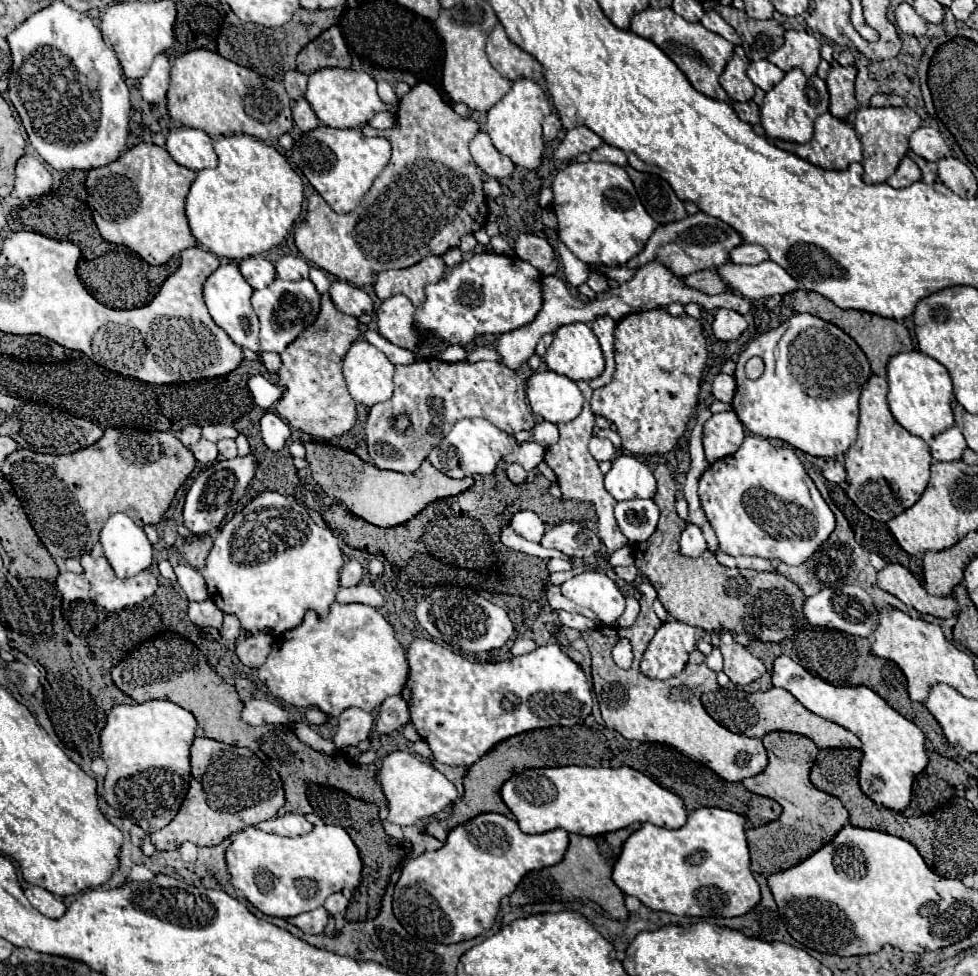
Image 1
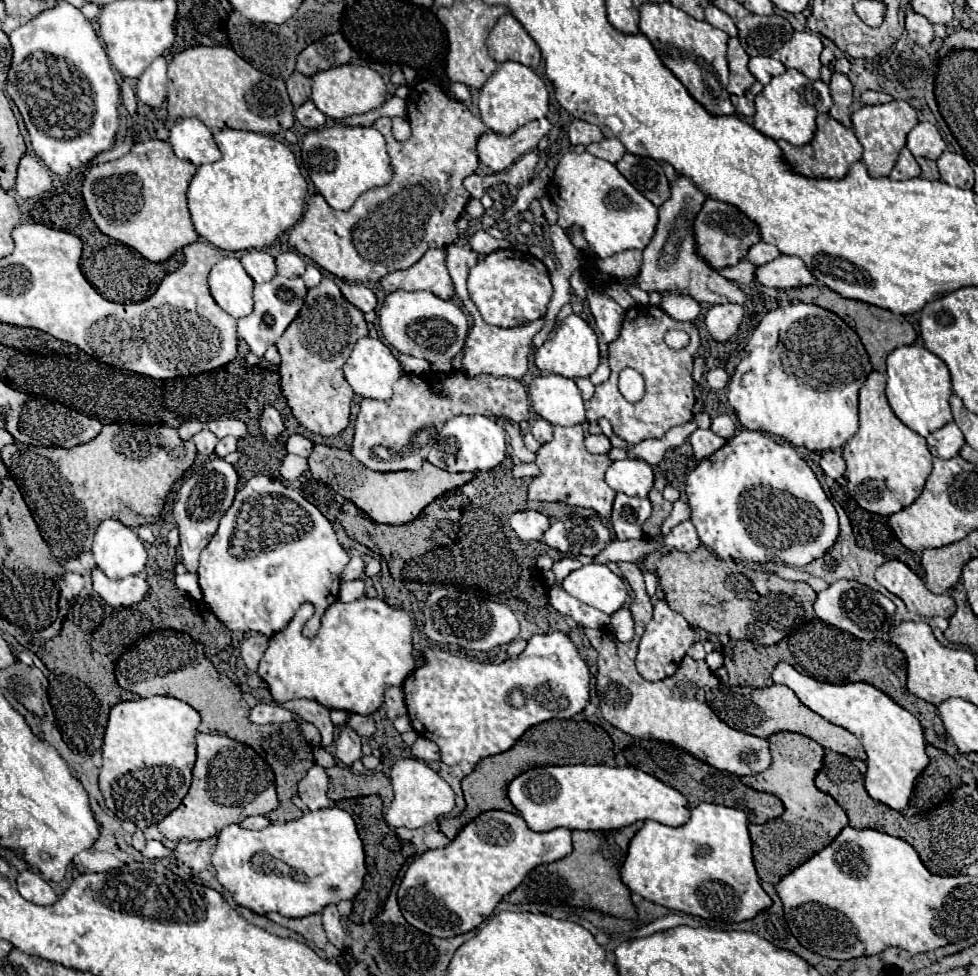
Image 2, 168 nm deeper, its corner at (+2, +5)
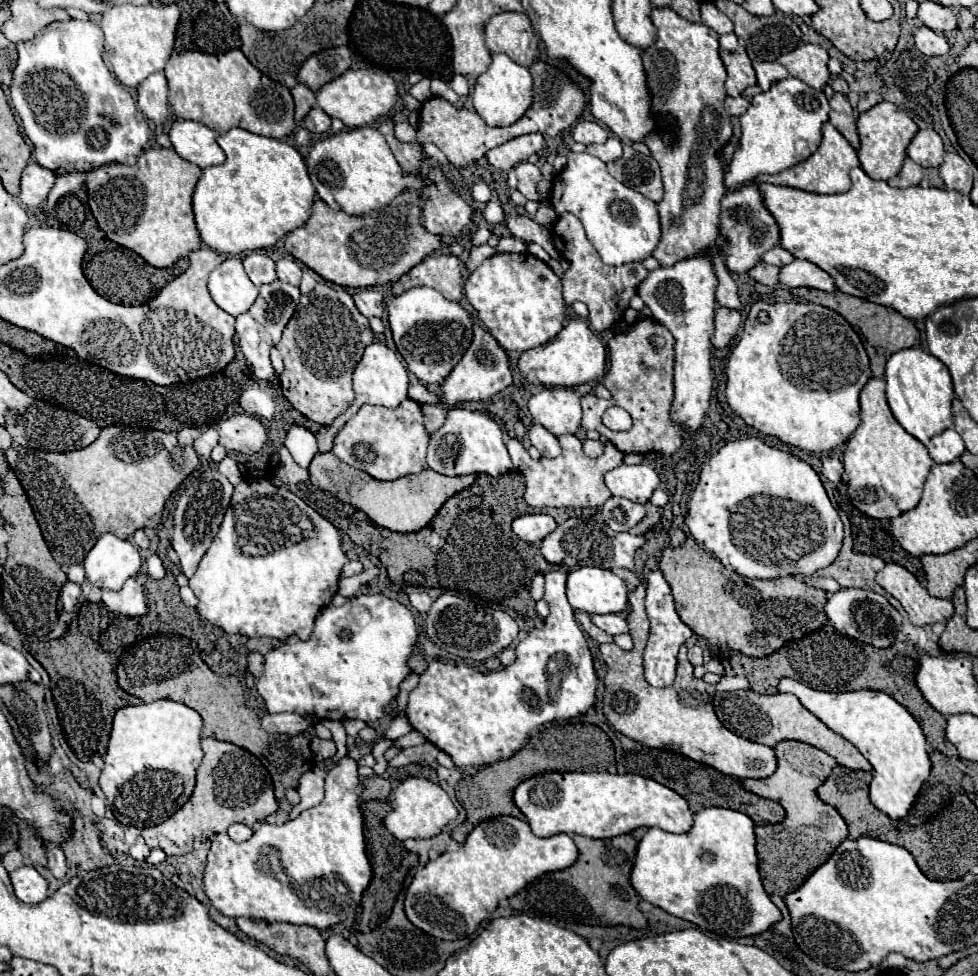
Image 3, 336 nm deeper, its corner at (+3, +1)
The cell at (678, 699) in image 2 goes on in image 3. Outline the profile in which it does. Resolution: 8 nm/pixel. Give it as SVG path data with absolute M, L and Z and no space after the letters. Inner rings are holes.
M616 568L614 570L622 580L628 582L628 602L630 602L630 636L634 640L634 650L624 652L616 648L616 644L600 644L602 658L608 666L604 678L604 714L608 722L622 732L624 736L646 744L648 748L666 748L678 754L684 754L700 764L712 766L722 774L730 774L736 778L768 778L776 770L776 756L770 746L762 746L750 740L744 740L732 734L720 720L714 716L712 698L718 690L738 690L748 688L748 680L744 676L722 676L722 684L706 684L692 676L694 666L686 658L686 646L678 652L678 670L674 684L668 688L654 688L644 678L644 648L650 634L650 622L644 610L646 588L636 578L634 572Z

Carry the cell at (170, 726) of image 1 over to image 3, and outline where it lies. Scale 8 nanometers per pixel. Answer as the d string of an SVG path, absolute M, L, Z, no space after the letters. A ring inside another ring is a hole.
M174 700L124 706L116 712L100 774L100 788L120 824L142 830L162 824L184 806L194 790L196 768L202 762L200 730L200 714Z

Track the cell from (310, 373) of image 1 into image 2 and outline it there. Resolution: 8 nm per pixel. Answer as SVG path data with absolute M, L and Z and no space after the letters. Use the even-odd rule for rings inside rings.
M323 278L317 288L307 292L305 306L297 320L293 320L277 342L281 354L279 374L283 398L295 420L307 430L321 436L337 436L349 426L353 388L347 384L341 368L349 358L353 344L367 336L367 332L363 312L341 296L339 286L331 278Z

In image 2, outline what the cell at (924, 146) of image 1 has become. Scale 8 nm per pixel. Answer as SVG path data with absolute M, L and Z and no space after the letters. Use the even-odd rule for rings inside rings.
M919 122L907 134L907 148L913 156L923 156L929 160L937 160L945 152L945 142L939 130L931 122Z

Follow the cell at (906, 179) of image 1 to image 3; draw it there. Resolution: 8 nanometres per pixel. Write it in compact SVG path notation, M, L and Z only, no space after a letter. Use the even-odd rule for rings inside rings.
M906 158L904 164L902 164L902 170L898 176L890 178L888 184L894 186L894 188L908 188L908 186L918 186L922 182L922 166L916 164L914 160Z

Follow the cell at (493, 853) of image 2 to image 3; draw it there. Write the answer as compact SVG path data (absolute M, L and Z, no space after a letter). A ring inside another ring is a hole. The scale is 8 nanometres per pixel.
M496 816L480 822L458 850L440 854L416 872L404 900L404 910L408 920L430 936L460 940L472 936L502 898L512 898L542 874L572 866L576 858L578 848L568 834L538 838L524 820Z

